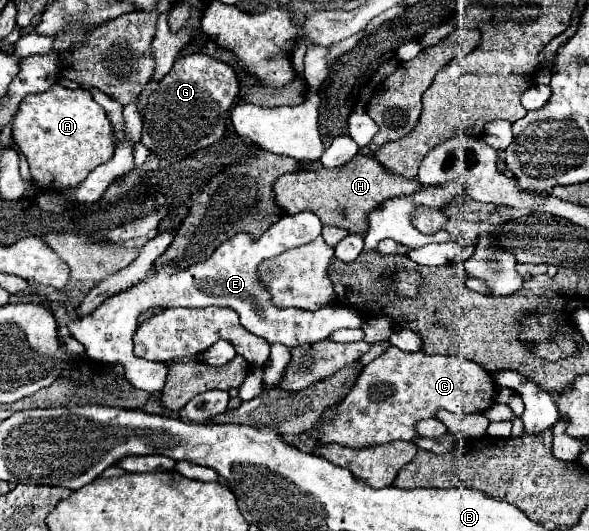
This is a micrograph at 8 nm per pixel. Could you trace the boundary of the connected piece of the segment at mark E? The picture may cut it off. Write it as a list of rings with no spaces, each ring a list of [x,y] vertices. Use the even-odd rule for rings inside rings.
[[[301,212],[295,215],[285,215],[277,224],[273,224],[259,240],[253,240],[249,234],[235,234],[225,240],[207,260],[197,262],[189,268],[179,268],[175,262],[169,262],[161,268],[153,268],[141,282],[127,288],[121,294],[109,296],[97,310],[89,316],[69,322],[69,332],[75,340],[85,346],[89,358],[103,364],[123,364],[127,380],[141,390],[161,392],[165,386],[165,378],[169,372],[169,364],[165,362],[141,360],[133,354],[131,336],[139,324],[139,316],[151,308],[205,308],[205,306],[227,306],[233,308],[241,324],[265,338],[269,344],[281,342],[289,348],[325,340],[333,330],[339,328],[361,328],[363,316],[345,306],[331,306],[315,312],[305,312],[299,308],[273,308],[269,302],[269,294],[257,280],[259,262],[273,258],[289,248],[303,246],[321,236],[323,224],[312,212]]]

